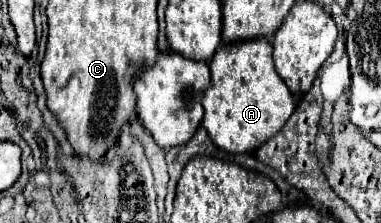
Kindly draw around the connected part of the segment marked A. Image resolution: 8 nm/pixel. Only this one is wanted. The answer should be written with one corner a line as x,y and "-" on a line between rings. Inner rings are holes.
246,40
220,46
210,62
210,72
212,82
202,98
202,126
210,140
228,154
244,154
260,148
282,130
296,108
292,92
274,70
272,44
268,40

